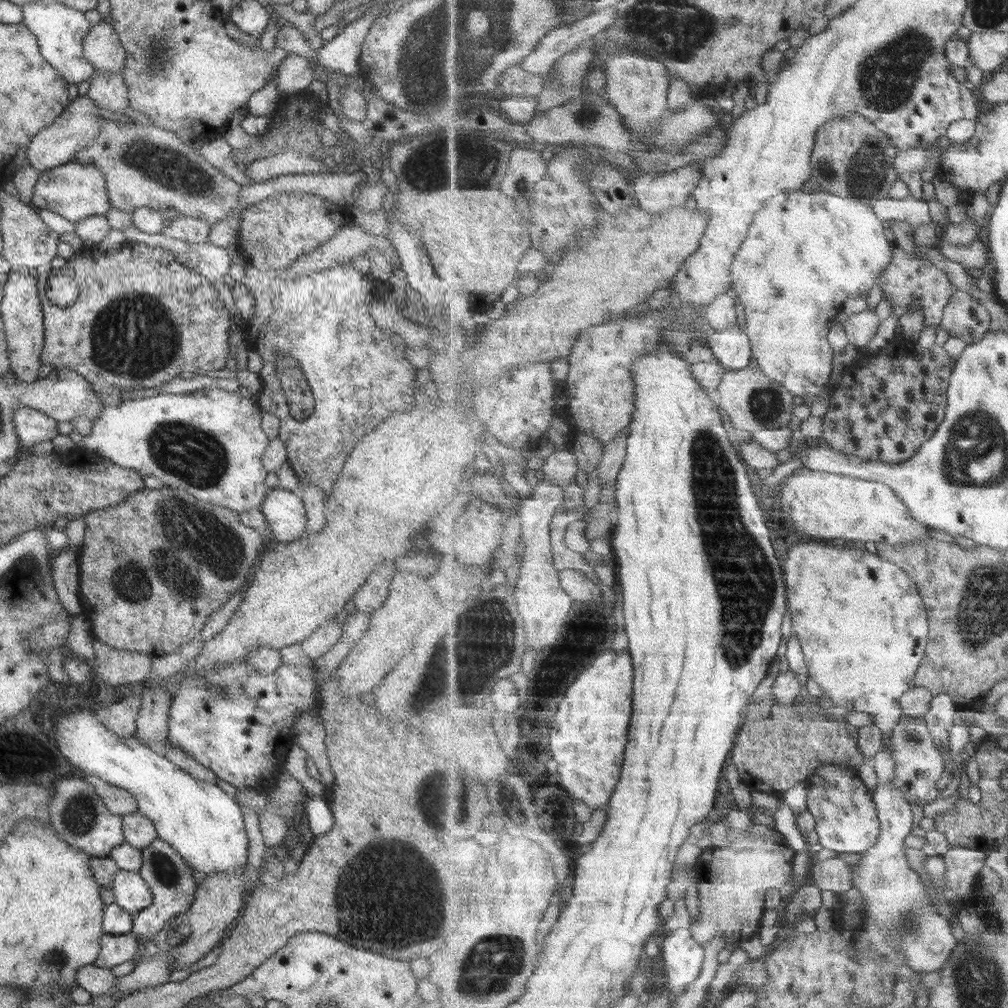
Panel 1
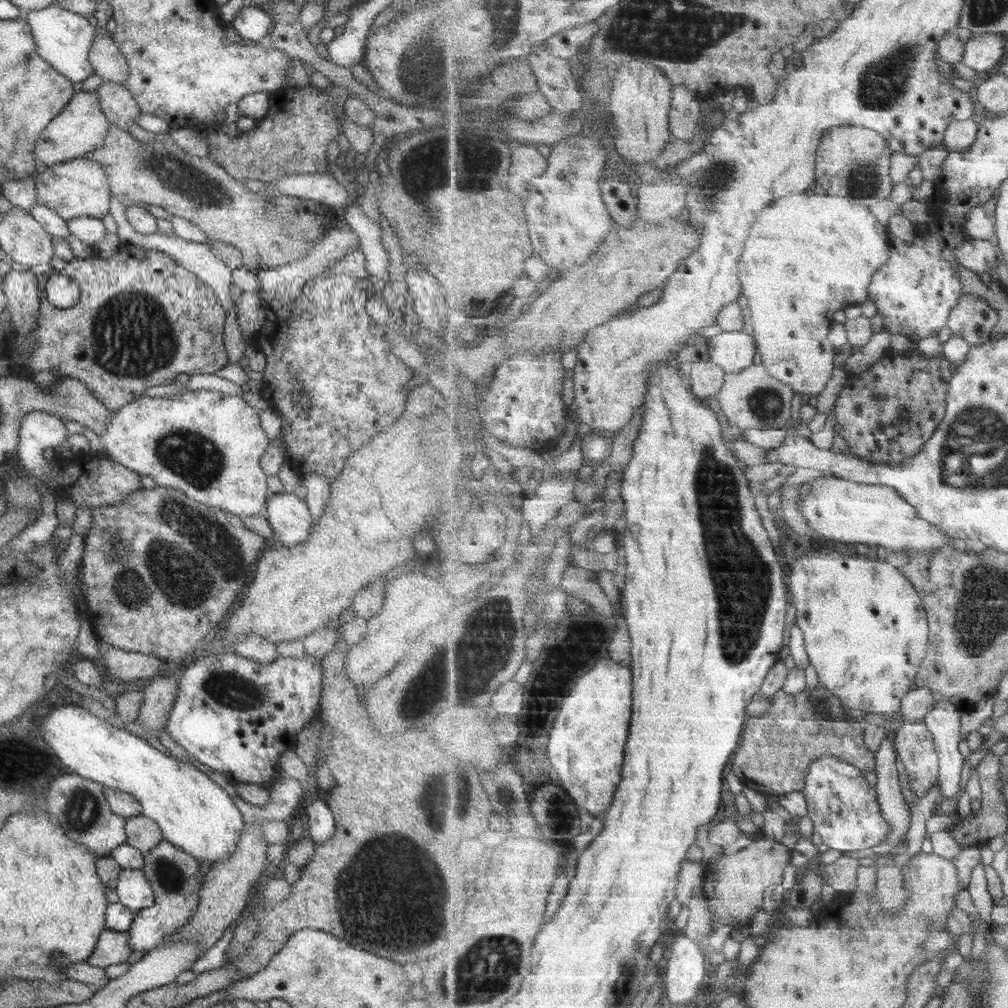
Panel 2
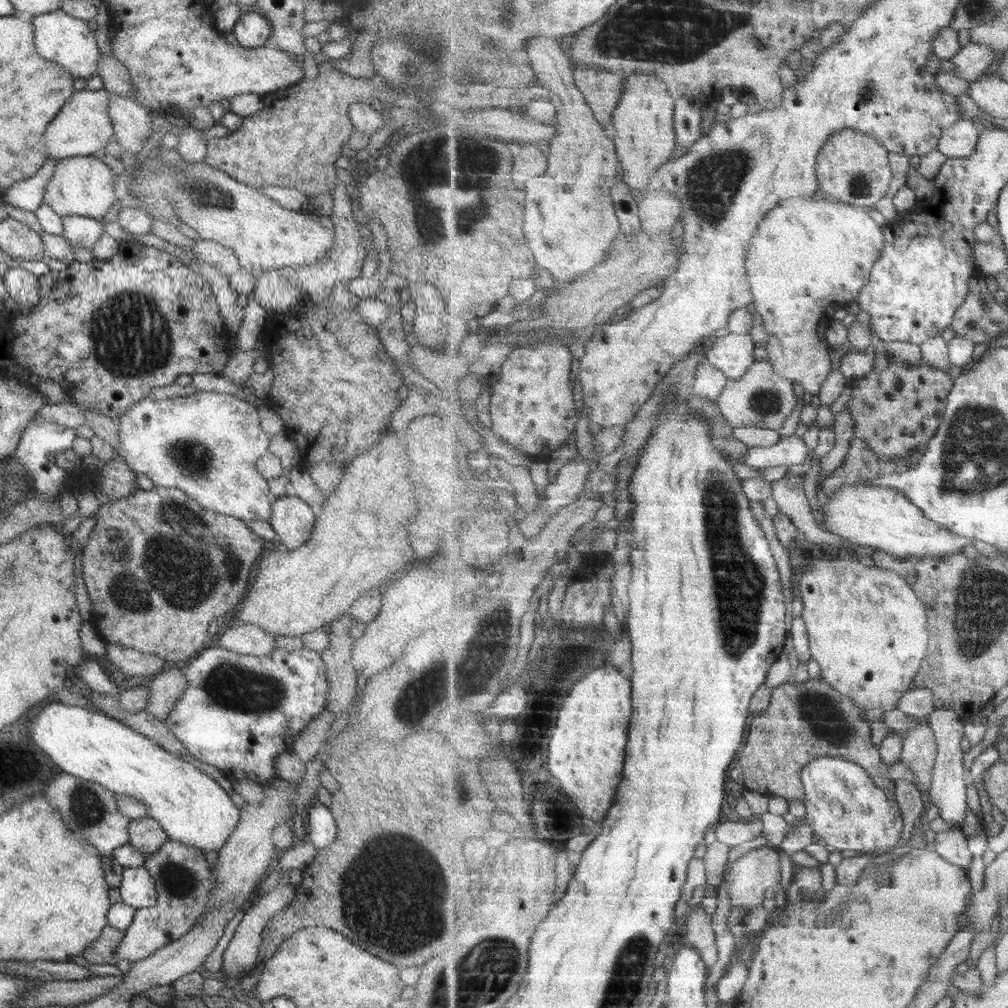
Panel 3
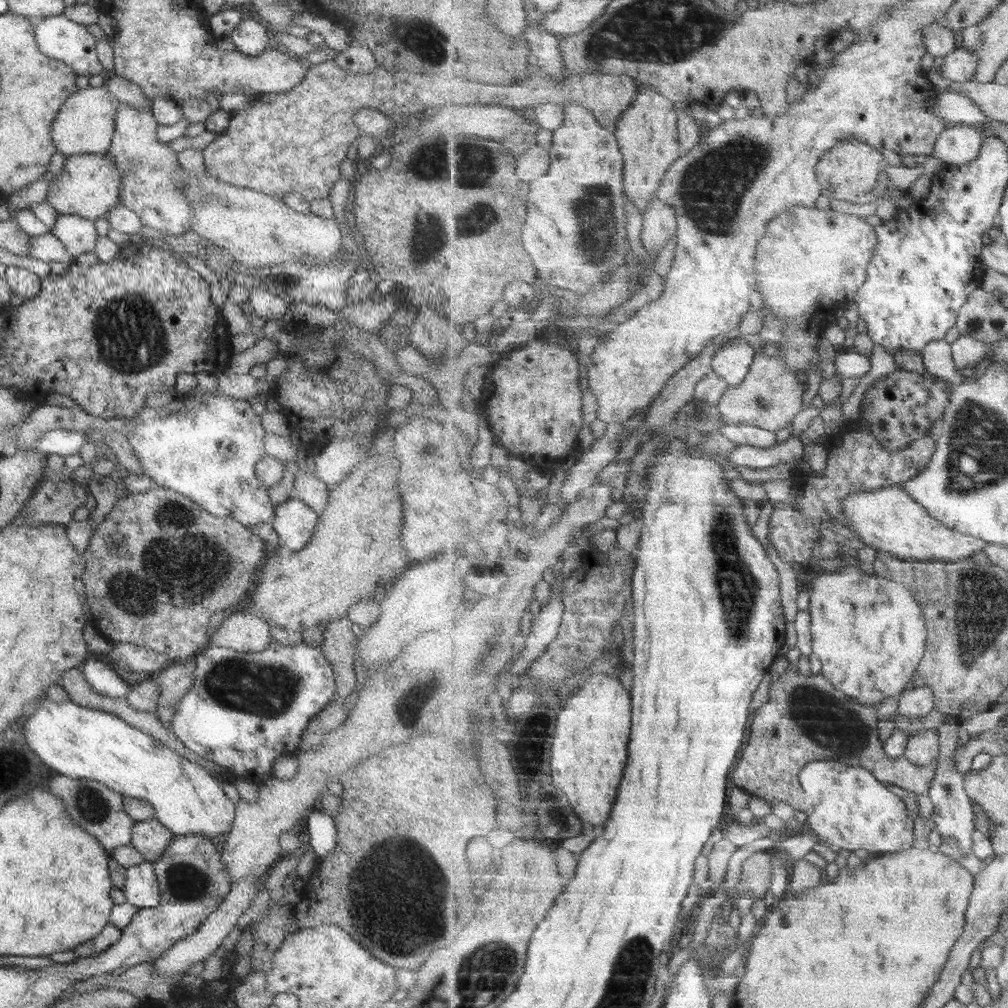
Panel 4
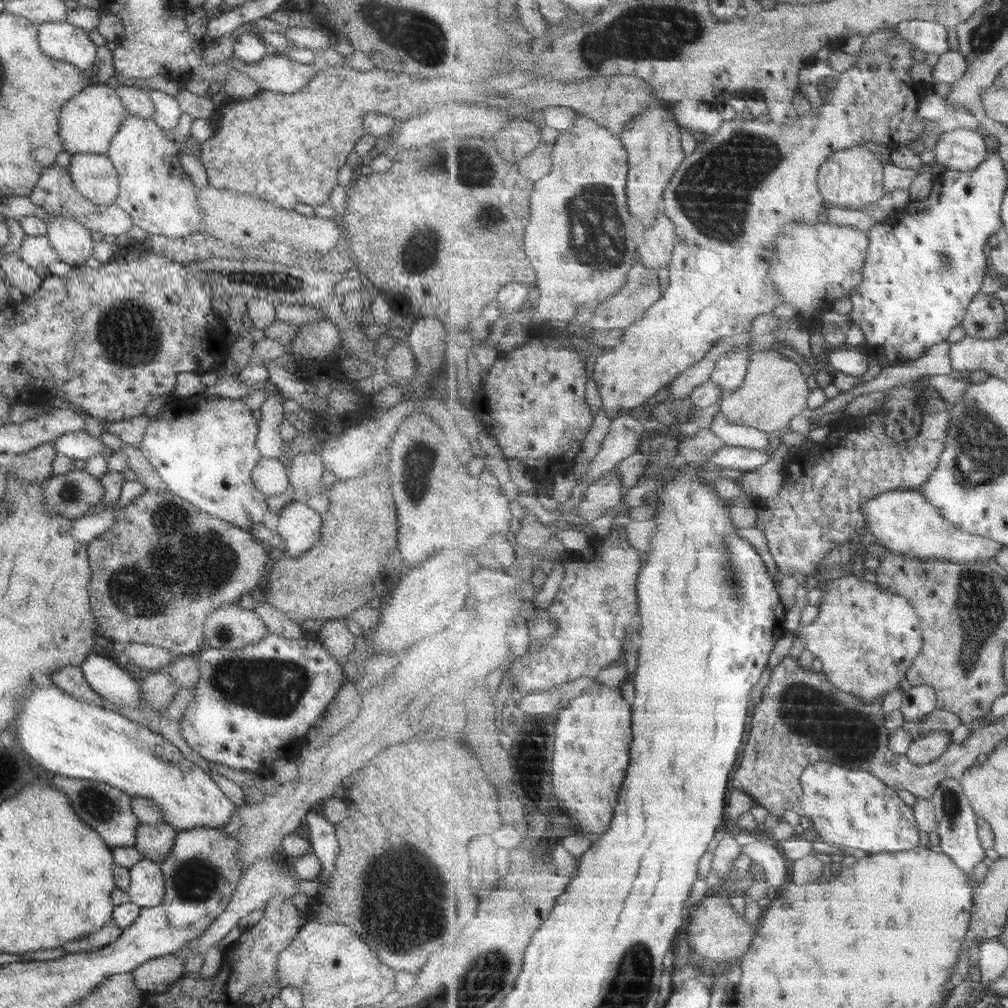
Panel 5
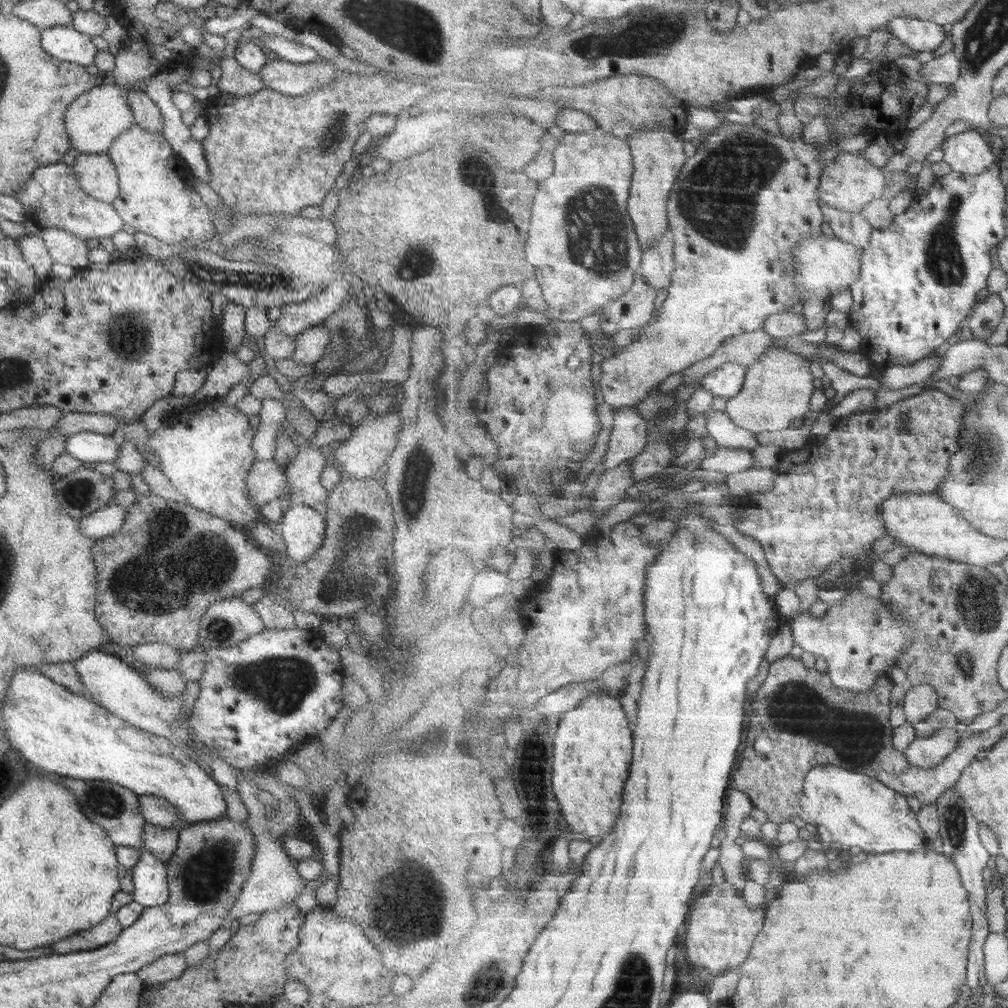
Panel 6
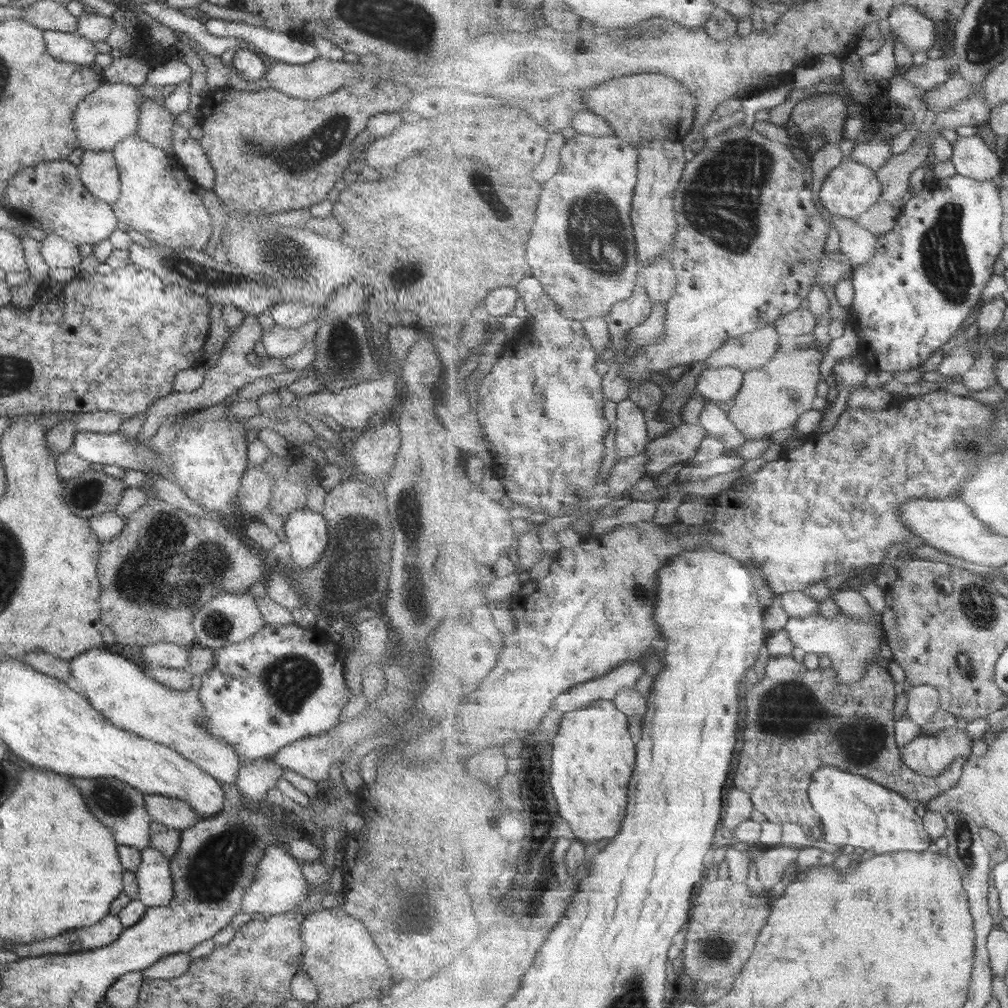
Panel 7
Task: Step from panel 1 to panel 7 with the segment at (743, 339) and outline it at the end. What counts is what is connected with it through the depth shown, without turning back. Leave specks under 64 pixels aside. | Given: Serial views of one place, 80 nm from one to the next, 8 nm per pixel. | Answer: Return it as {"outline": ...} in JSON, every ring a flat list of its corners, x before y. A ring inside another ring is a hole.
{"outline":[[736,366,715,370,705,369,697,378,697,392,714,403,726,402,730,404,744,385,744,373]]}

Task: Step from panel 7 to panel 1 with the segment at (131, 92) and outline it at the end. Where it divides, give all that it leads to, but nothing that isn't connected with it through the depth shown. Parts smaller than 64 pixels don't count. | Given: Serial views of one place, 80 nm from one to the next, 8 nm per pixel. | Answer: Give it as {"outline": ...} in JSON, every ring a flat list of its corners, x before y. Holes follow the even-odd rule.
{"outline":[[85,95,69,100,68,105,49,126,34,134,26,150,29,166,43,172,45,169,68,163,80,150,93,144,95,137,100,133,98,115,101,117,101,114,97,113,97,109,96,104]]}

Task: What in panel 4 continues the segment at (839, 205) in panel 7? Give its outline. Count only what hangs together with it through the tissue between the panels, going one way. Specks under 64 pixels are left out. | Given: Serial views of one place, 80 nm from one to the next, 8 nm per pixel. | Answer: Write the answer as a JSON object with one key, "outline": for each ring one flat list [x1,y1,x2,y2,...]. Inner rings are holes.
{"outline":[[845,140,839,146,828,150,817,165,817,178,822,186,822,194,829,199,845,200,855,204,877,203,883,194,891,189,885,156,879,148,862,140]]}

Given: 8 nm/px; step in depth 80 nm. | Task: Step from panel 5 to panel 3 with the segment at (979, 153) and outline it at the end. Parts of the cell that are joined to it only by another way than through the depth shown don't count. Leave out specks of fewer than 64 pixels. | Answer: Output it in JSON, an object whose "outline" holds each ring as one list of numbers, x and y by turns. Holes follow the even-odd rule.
{"outline":[[961,118,944,132,937,149,949,159,963,159,974,154,979,139,979,130,975,124]]}

